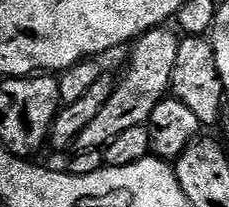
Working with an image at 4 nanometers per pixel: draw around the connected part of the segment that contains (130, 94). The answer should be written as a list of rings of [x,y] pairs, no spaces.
[[[153,28],[133,41],[132,48],[135,48],[135,52],[131,54],[130,65],[122,76],[123,84],[121,80],[115,87],[112,98],[104,105],[104,110],[100,110],[100,114],[96,114],[96,118],[92,118],[92,122],[88,122],[84,130],[80,130],[76,144],[81,151],[105,149],[106,145],[112,142],[112,138],[116,138],[116,134],[124,134],[124,130],[132,130],[132,126],[146,124],[152,110],[156,110],[161,100],[167,99],[174,82],[180,41],[179,33],[171,28]]]

